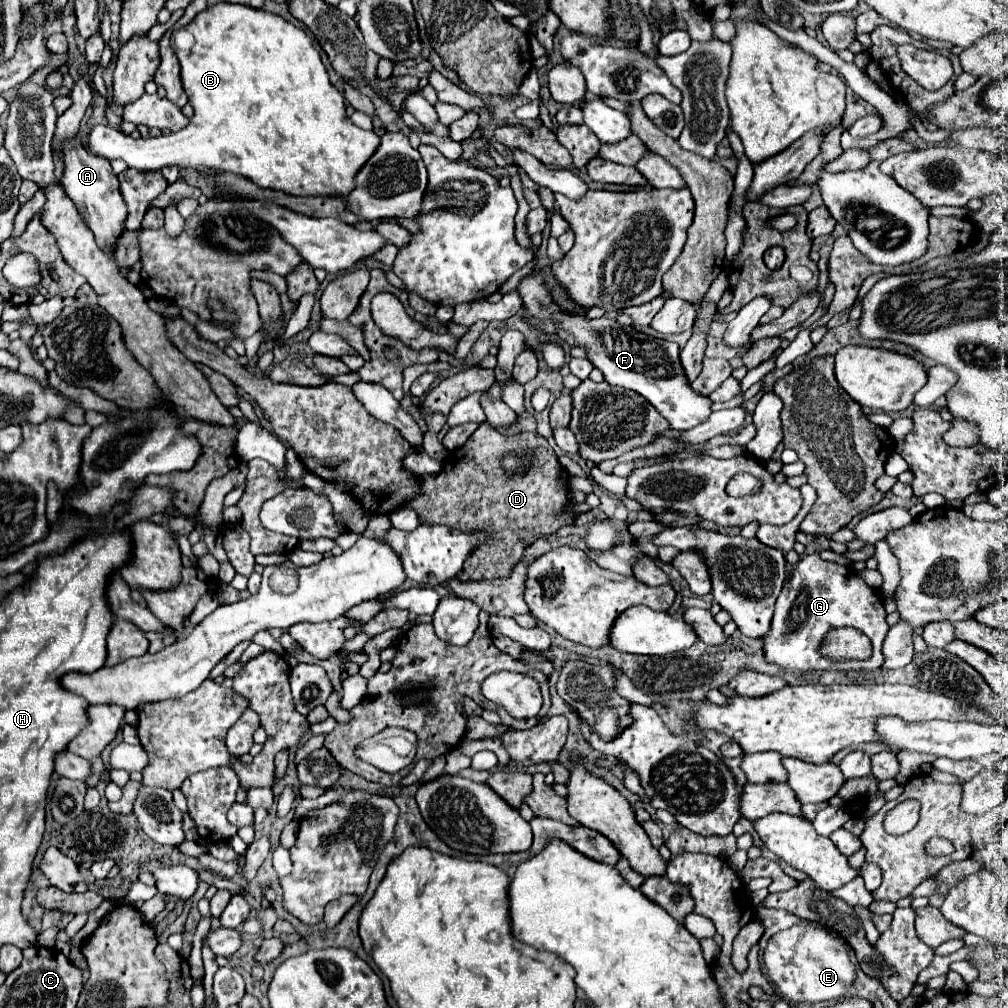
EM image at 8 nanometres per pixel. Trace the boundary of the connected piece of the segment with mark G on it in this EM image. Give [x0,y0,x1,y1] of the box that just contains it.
[762,552,888,674]

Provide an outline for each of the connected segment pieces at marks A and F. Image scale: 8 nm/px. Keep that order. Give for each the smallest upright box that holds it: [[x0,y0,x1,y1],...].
[[62,138,128,254],[518,276,712,430]]

